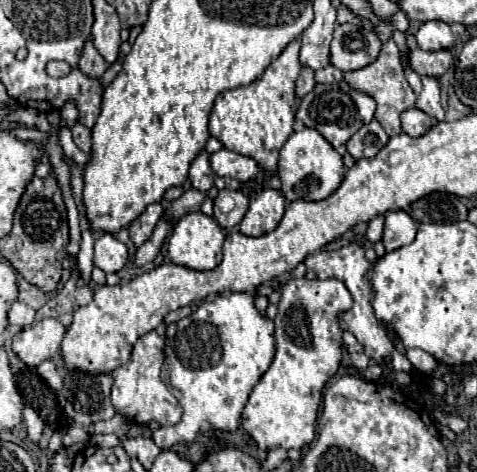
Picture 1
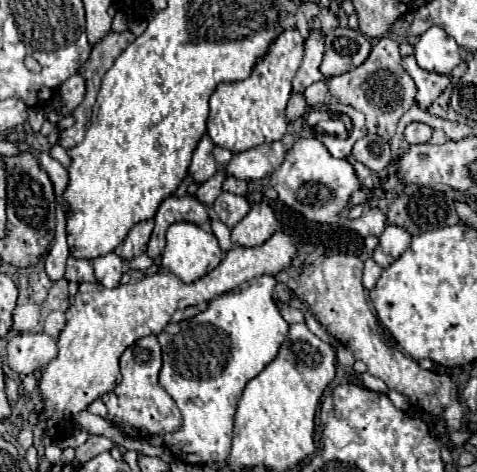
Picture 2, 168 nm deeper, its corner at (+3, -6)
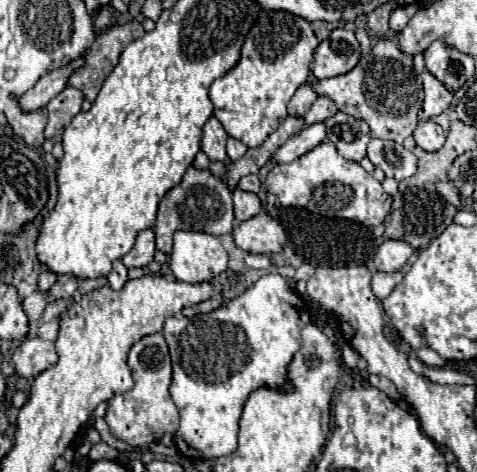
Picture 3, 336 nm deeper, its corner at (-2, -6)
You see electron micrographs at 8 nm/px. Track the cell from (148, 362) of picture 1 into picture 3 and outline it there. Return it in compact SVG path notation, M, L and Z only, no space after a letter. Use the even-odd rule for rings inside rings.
M161 333L139 339L129 353L129 367L133 373L135 387L123 395L115 395L109 401L105 421L115 439L129 445L149 445L159 441L165 433L175 435L179 429L179 411L169 395L171 385L171 359L169 349Z

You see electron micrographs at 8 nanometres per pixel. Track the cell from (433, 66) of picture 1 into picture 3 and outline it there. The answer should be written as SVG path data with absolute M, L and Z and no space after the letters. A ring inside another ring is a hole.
M423 71L423 89L425 89L425 101L423 101L423 107L419 111L419 119L421 121L427 121L431 117L437 117L441 115L449 105L451 105L451 99L453 99L453 93L447 91L443 87L443 83L439 83L429 71Z

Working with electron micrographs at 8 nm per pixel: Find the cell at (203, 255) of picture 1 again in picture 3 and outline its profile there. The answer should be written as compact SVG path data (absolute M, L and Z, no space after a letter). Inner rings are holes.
M177 231L169 267L177 281L207 283L227 271L229 255L219 237L197 231Z

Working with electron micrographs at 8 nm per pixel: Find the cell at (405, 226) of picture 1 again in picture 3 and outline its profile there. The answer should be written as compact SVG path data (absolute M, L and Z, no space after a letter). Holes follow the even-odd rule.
M387 239L375 253L375 267L377 271L383 271L383 273L395 273L405 267L411 253L413 249L409 243Z

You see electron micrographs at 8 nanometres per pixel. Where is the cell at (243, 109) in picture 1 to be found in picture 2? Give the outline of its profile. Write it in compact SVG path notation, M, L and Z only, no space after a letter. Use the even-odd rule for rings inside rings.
M284 31L270 47L266 57L254 67L252 75L240 83L232 85L218 85L214 95L210 97L210 115L208 115L208 135L204 135L192 155L190 163L190 177L196 183L208 181L216 175L218 165L212 157L212 147L224 147L230 153L248 151L258 145L270 145L280 141L286 133L286 103L292 93L292 77L296 75L300 61L304 55L304 39L300 33Z

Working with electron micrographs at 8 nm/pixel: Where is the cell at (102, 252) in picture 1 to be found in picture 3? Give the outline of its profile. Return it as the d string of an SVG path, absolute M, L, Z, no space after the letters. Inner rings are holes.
M117 259L115 263L113 263L113 271L107 275L107 281L109 281L109 285L111 285L111 289L115 289L115 291L119 291L119 289L123 289L123 285L127 283L127 267Z

